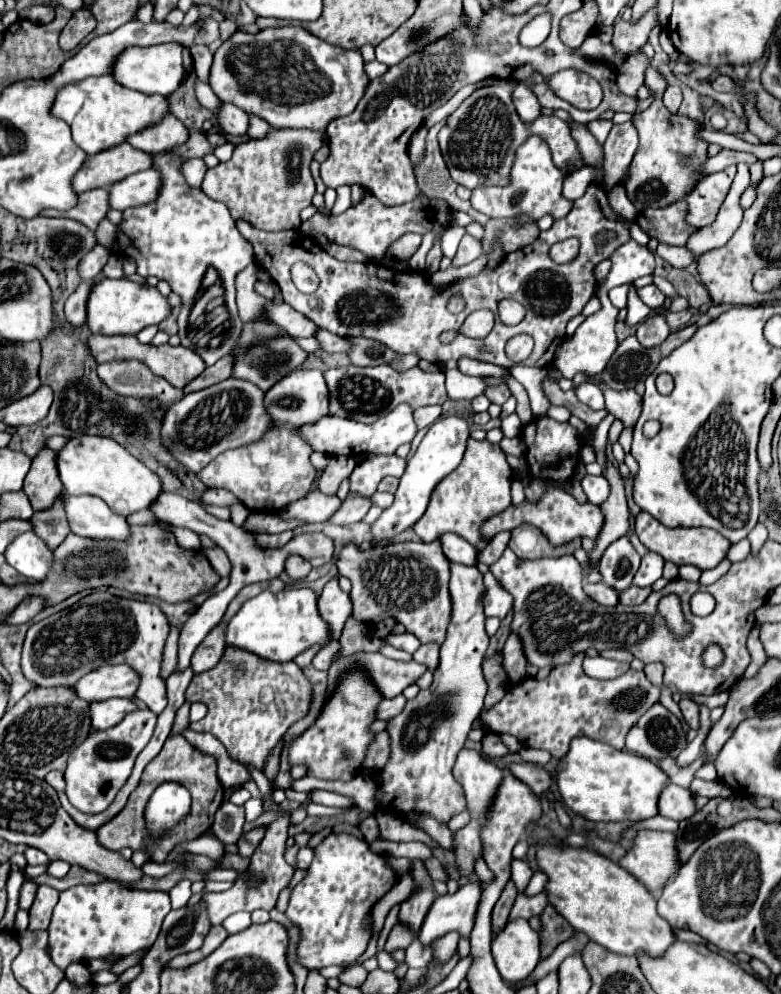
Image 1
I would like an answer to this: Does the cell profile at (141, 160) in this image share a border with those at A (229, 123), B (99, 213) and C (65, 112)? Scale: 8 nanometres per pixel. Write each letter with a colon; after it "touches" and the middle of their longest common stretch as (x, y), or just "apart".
A: apart
B: touches (92, 189)
C: touches (107, 148)

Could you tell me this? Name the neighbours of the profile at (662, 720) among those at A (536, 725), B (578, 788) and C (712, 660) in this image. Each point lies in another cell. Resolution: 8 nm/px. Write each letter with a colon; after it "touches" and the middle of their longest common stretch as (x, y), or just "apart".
A: touches (637, 722)
B: touches (641, 756)
C: apart

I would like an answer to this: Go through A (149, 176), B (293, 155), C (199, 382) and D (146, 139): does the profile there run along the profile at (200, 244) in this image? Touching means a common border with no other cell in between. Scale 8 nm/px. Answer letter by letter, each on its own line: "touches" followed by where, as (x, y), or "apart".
A: touches (156, 195)
B: touches (218, 201)
C: touches (218, 359)
D: touches (161, 152)

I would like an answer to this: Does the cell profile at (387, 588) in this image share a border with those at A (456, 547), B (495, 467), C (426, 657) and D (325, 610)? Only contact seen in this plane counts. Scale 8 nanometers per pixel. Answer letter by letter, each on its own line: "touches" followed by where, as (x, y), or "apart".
A: touches (443, 551)
B: touches (429, 541)
C: touches (431, 642)
D: touches (352, 604)

